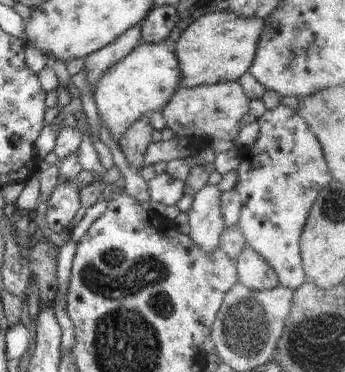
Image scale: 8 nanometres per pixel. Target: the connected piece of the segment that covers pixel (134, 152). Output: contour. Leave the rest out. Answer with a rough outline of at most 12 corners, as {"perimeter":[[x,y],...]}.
{"perimeter":[[149,116],[135,120],[118,143],[129,166],[145,167],[154,130]]}

